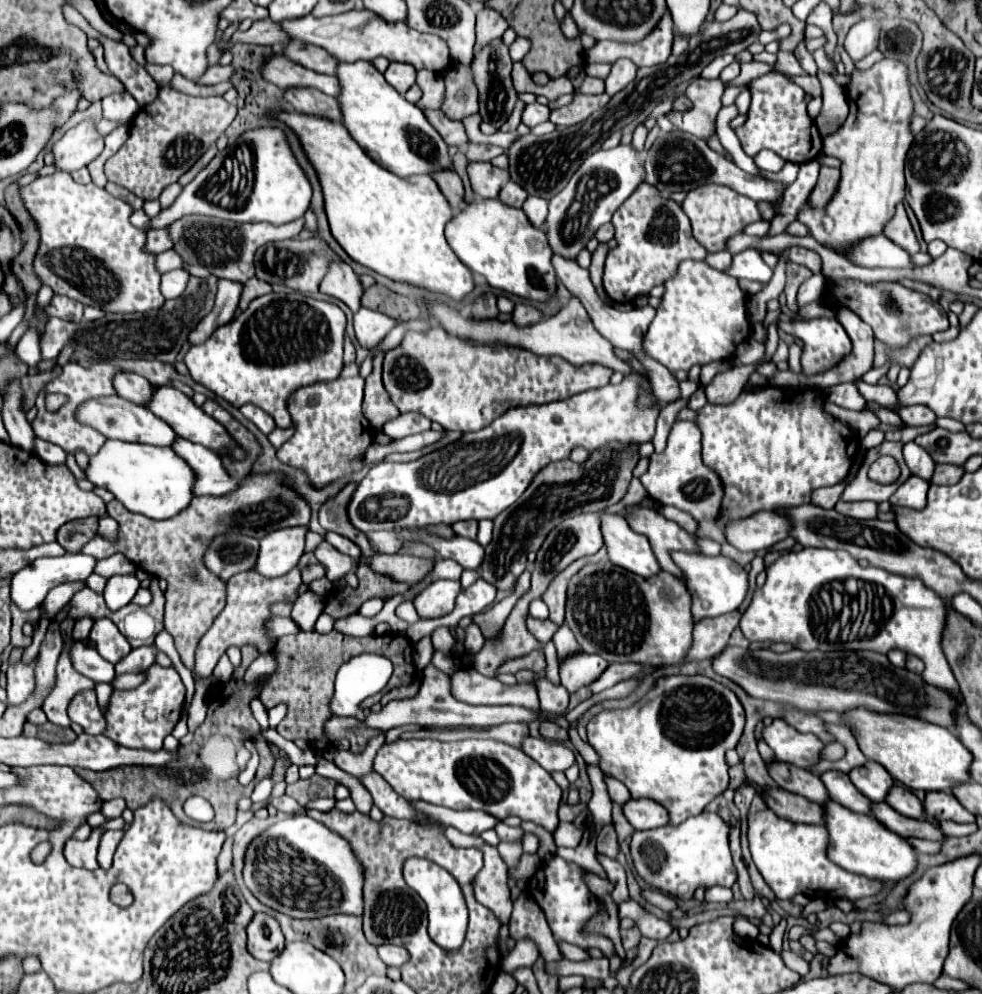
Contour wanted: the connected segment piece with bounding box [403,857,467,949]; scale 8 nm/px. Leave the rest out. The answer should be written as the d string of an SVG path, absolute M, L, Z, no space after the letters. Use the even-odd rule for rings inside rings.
M411 857L405 861L403 875L405 875L407 885L413 887L427 905L431 939L443 949L461 947L465 931L467 931L467 907L465 907L463 891L461 891L459 883L455 881L455 877L451 877L451 873L447 873L439 865L427 861L427 859L417 859L417 857Z

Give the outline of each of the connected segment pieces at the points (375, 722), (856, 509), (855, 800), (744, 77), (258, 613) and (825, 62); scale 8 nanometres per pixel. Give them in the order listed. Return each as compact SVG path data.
M433 665L425 667L425 677L421 683L421 689L415 697L411 699L401 699L401 701L391 701L387 703L379 713L369 713L365 717L365 725L371 729L379 731L389 731L394 727L407 725L407 723L417 723L423 727L447 727L447 725L469 725L469 727L493 727L493 725L503 725L503 723L531 723L537 721L541 711L533 709L523 709L519 705L495 705L495 707L475 707L457 701L451 697L449 691L449 675L437 671Z
M839 501L835 509L847 517L855 519L875 519L877 517L877 503L875 501L857 501L857 503L845 503Z
M825 771L821 775L821 781L825 783L831 799L835 803L841 803L843 807L855 811L855 813L863 813L863 815L871 815L871 801L867 801L867 797L863 797L863 793L859 793L859 789L855 789L855 785L851 783L849 775L843 771Z
M759 61L741 63L741 65L745 65L745 69L741 69L741 75L739 75L737 79L725 83L725 87L743 87L743 85L747 85L751 79L761 77L761 75L765 75L765 73L771 71L771 65L767 65L767 63L759 63Z
M291 569L287 575L267 579L259 573L245 571L237 573L227 581L227 603L225 609L219 613L219 617L213 621L211 629L203 635L197 655L195 655L195 673L201 677L209 677L213 673L213 667L217 665L219 657L229 647L243 647L253 645L259 653L267 653L269 647L275 645L275 639L267 631L267 623L273 617L271 605L275 603L295 603L299 597L299 585L301 585L301 571Z
M817 49L817 51L813 53L813 57L815 57L815 63L817 63L817 67L819 67L821 71L827 71L829 75L833 73L833 69L835 69L835 61L831 61L831 59L825 55L823 49Z

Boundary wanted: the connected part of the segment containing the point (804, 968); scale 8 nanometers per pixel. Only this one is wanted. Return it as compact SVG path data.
M781 951L781 955L783 955L783 961L787 963L787 967L793 969L793 971L797 971L801 977L809 973L809 963L803 957L795 955L793 951Z

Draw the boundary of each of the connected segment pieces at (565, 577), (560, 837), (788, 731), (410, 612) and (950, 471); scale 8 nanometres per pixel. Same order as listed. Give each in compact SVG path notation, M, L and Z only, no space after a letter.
M603 545L603 549L601 549L601 551L597 551L597 553L595 553L595 555L591 555L591 557L583 557L583 559L579 559L579 561L571 563L571 565L569 565L563 573L559 573L559 575L551 581L549 589L547 589L547 591L545 591L545 595L543 595L543 601L545 601L545 603L547 603L547 607L549 607L549 619L551 619L553 623L563 625L563 621L565 621L567 585L569 585L571 577L573 577L579 569L583 569L583 565L599 563L599 561L605 561L605 559L607 559L607 547Z
M559 823L557 829L553 831L555 845L563 847L577 847L583 839L583 829L579 829L575 823Z
M773 719L773 723L763 729L763 741L773 749L779 761L797 767L815 765L823 749L823 743L815 735L799 733L781 719Z
M411 601L401 603L401 605L397 607L397 611L395 611L395 613L397 613L397 617L399 617L399 619L407 621L409 625L411 625L411 623L417 623L417 621L421 619L421 617L417 615L417 611L415 611L415 607L413 607L413 603L411 603Z
M937 465L929 483L933 483L933 485L955 485L963 473L965 473L963 467L957 467L957 465Z

